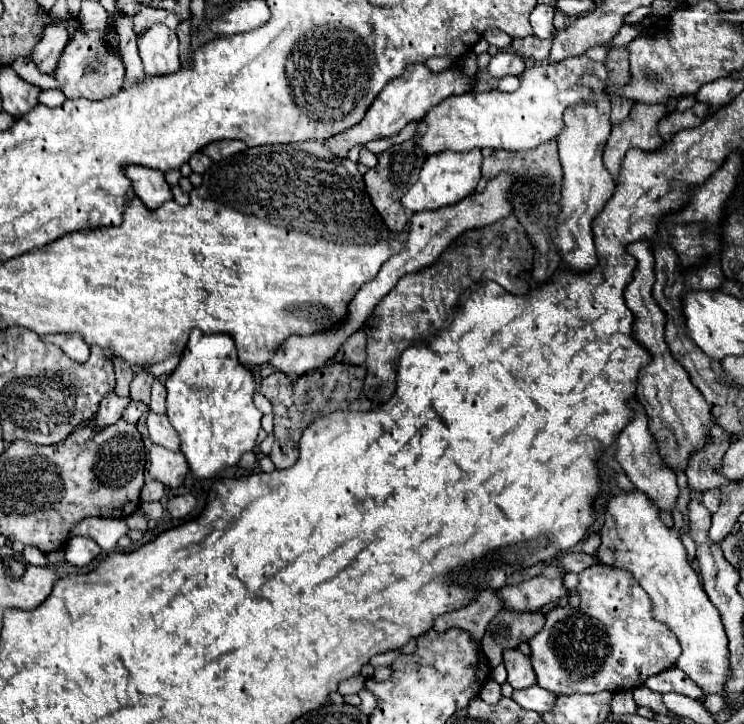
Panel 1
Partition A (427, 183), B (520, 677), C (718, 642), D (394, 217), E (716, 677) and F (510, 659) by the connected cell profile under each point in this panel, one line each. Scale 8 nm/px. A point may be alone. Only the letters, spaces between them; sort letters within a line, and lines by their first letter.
A
B F
C E
D

